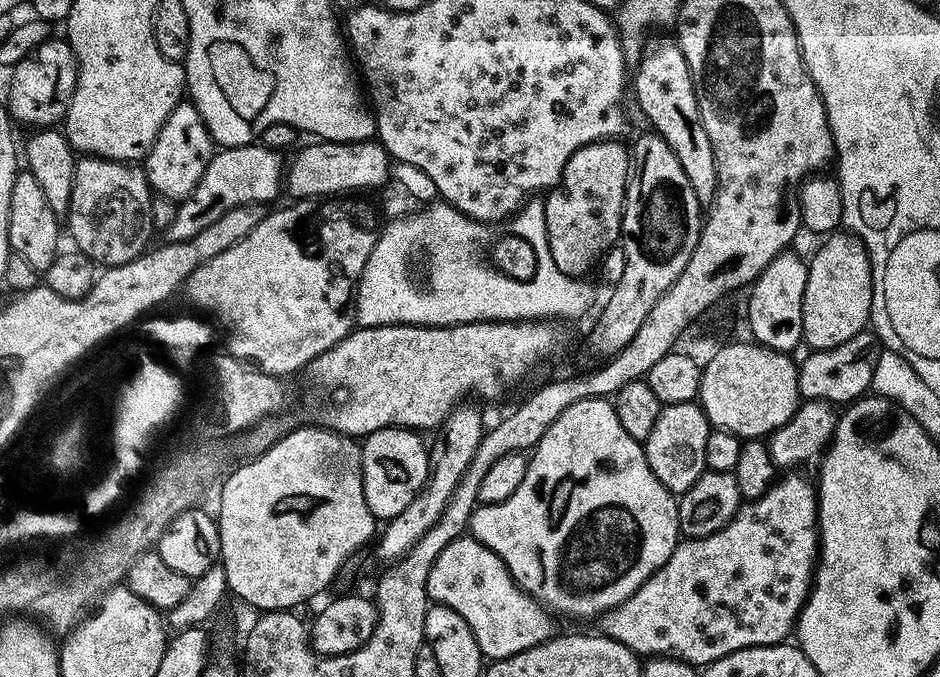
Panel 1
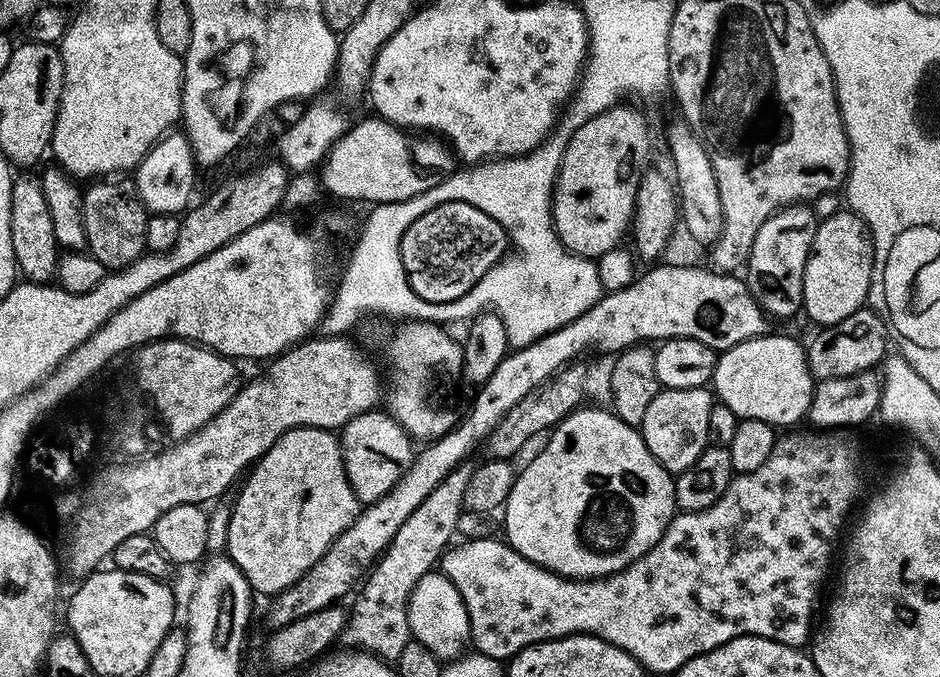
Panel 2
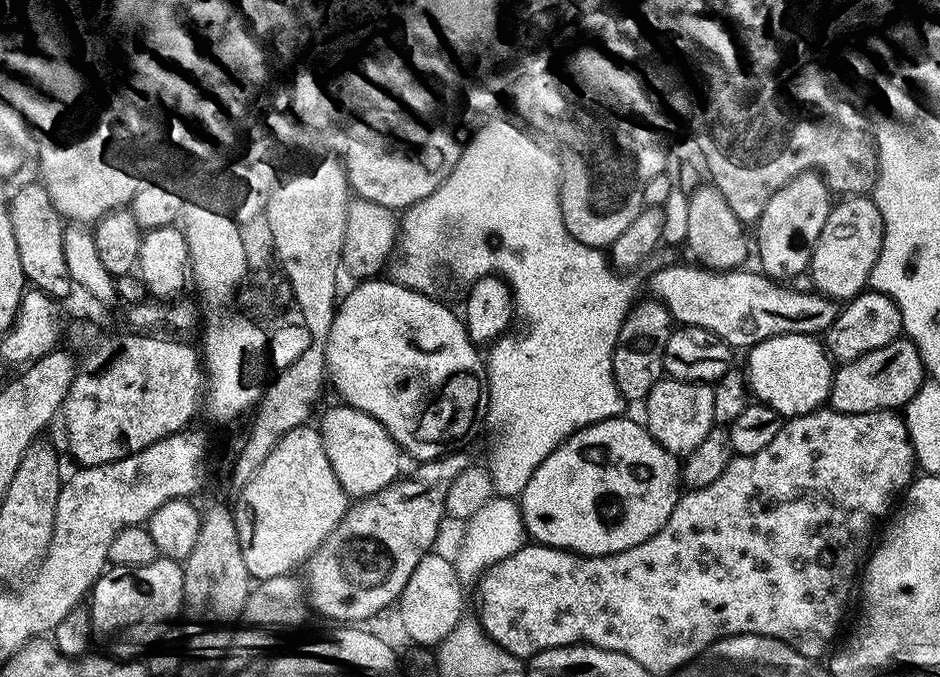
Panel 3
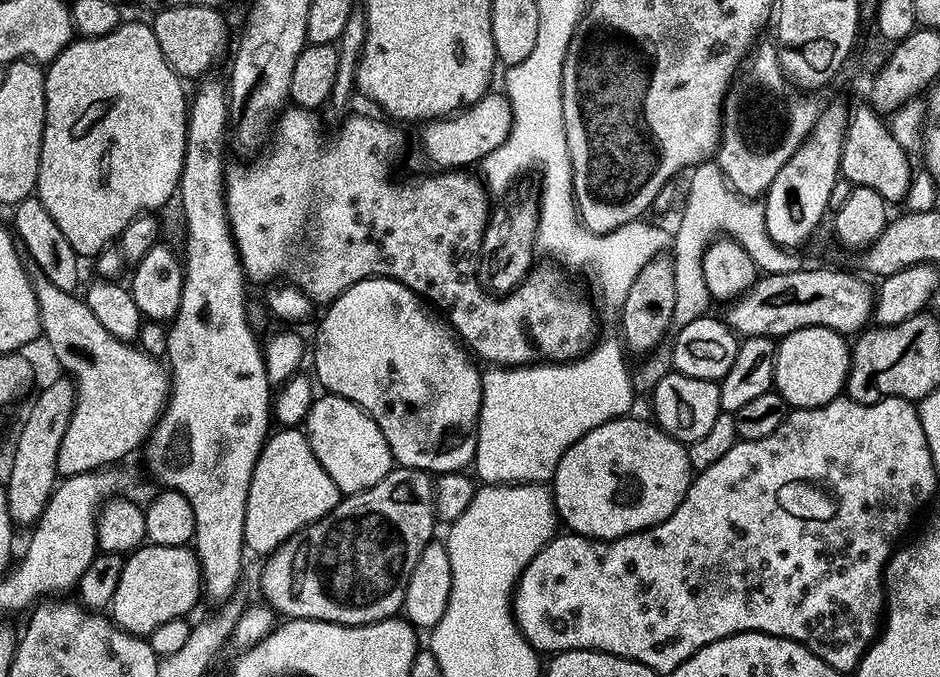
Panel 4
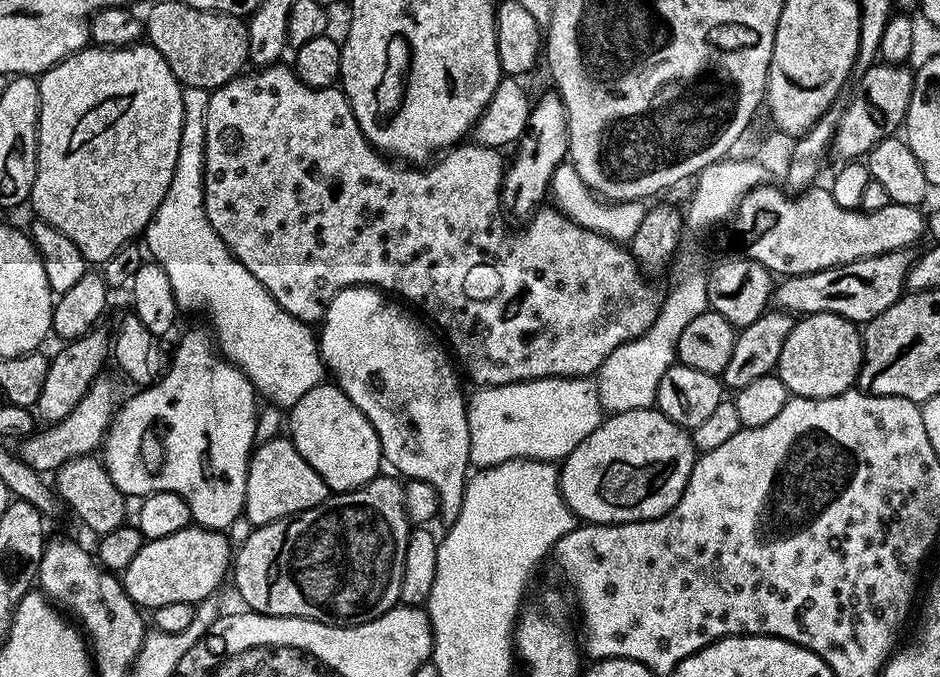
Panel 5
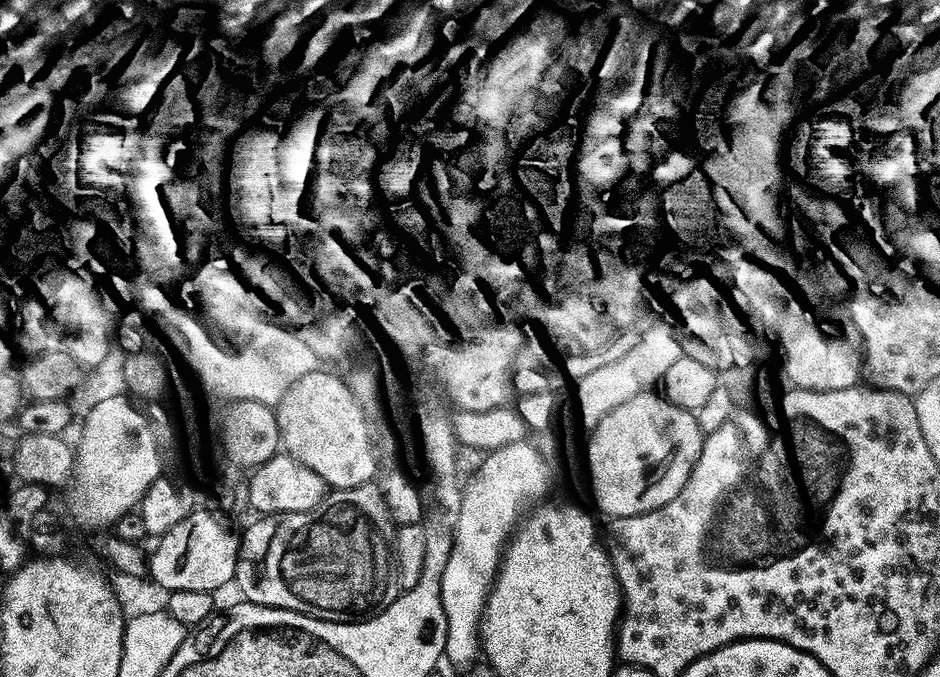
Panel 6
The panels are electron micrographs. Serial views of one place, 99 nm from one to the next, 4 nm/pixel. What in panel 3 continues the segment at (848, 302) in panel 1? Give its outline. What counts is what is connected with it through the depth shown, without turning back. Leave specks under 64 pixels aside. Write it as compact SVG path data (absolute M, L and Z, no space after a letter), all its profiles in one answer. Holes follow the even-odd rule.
M845 195L841 204L833 203L828 209L826 226L822 226L822 234L818 234L818 242L812 251L812 260L808 264L808 272L812 276L811 287L821 296L835 302L847 302L869 287L868 279L874 270L874 262L878 262L878 254L884 241L884 219L871 195Z

